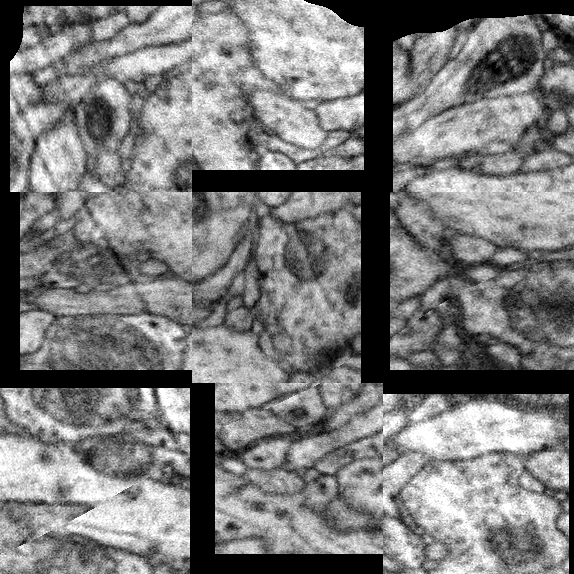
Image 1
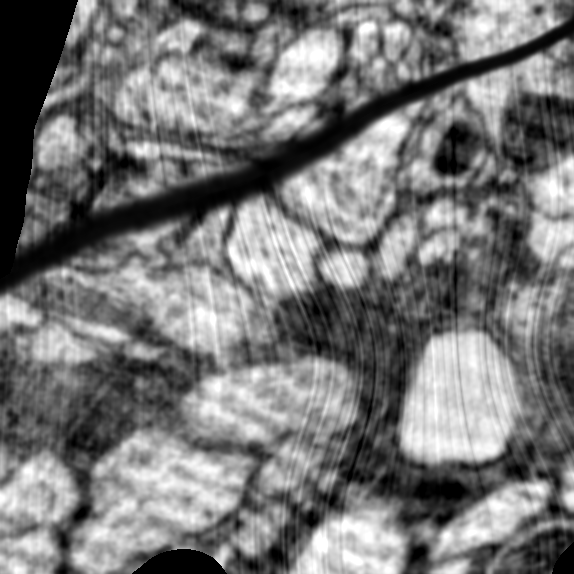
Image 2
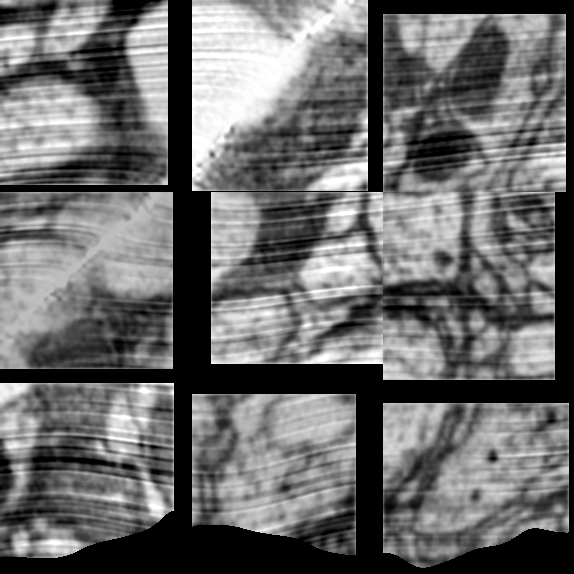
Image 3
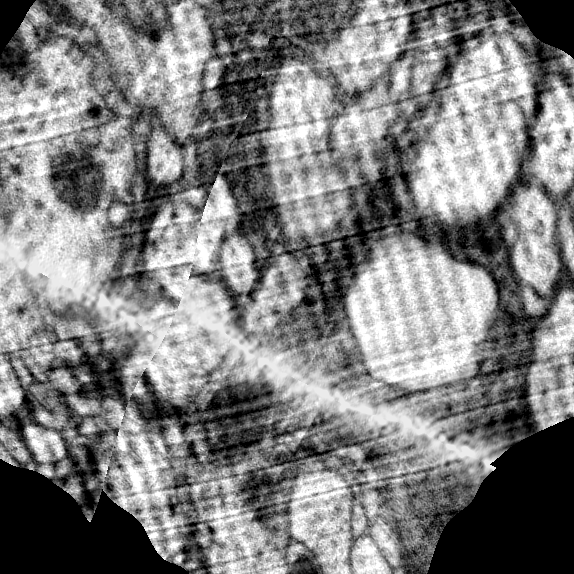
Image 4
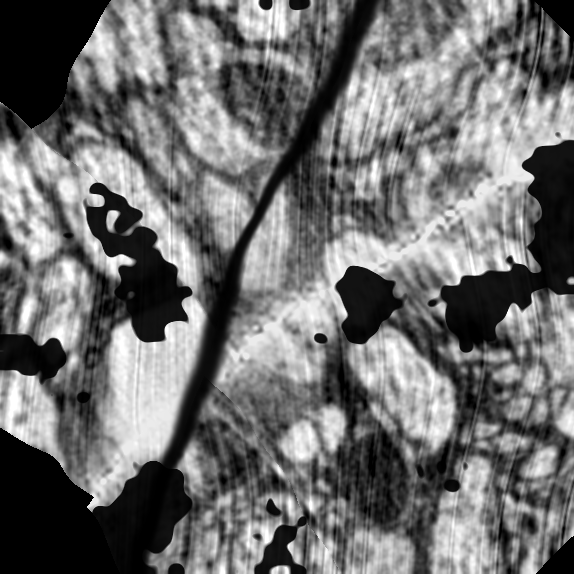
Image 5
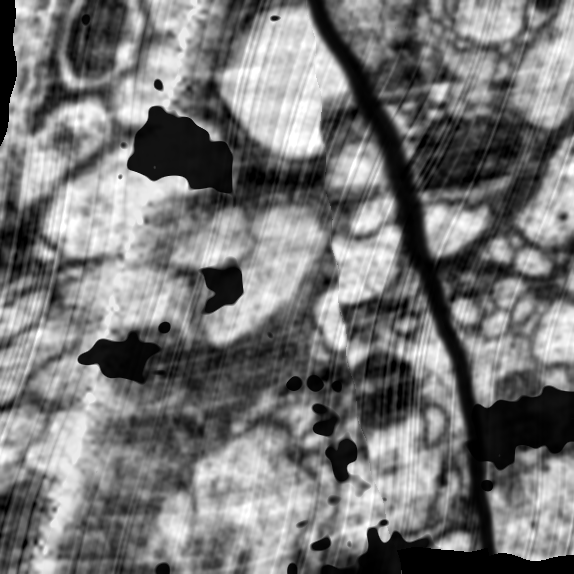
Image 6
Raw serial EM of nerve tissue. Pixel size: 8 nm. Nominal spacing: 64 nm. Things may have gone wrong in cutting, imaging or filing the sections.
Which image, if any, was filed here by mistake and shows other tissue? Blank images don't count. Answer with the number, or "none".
1

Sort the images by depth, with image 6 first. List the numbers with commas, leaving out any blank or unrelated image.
6, 5, 4, 3, 2

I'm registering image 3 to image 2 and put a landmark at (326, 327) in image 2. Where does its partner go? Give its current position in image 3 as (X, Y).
(282, 238)

